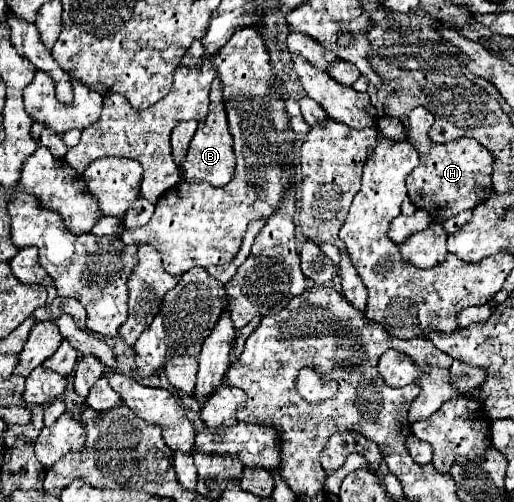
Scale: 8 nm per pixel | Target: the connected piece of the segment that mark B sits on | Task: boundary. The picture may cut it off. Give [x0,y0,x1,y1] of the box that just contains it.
[181,79,235,187]

